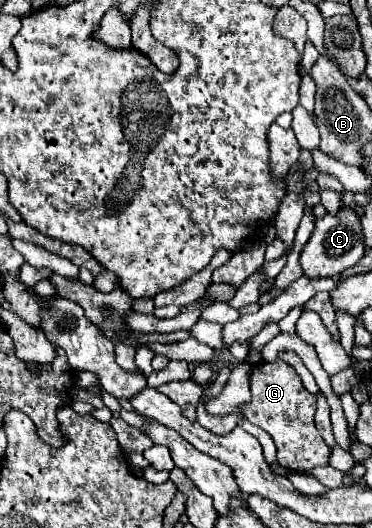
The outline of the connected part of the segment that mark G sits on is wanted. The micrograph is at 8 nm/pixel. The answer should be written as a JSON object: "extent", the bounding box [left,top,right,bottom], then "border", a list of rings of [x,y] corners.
{"extent":[244,360,332,472],"border":[[[284,360],[256,364],[250,374],[250,392],[252,400],[244,406],[244,418],[272,436],[278,448],[278,464],[282,468],[288,468],[292,472],[306,472],[314,466],[328,464],[332,448],[322,440],[320,432],[314,426],[316,398],[306,392],[292,366],[288,366]]]}

